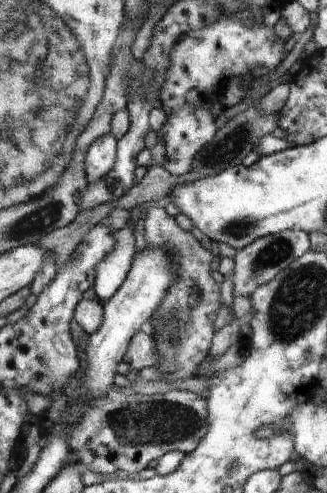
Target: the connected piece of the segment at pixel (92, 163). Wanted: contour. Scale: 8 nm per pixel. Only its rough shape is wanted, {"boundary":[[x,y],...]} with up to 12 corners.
{"boundary":[[98,138],[85,155],[88,184],[112,171],[118,139]]}

